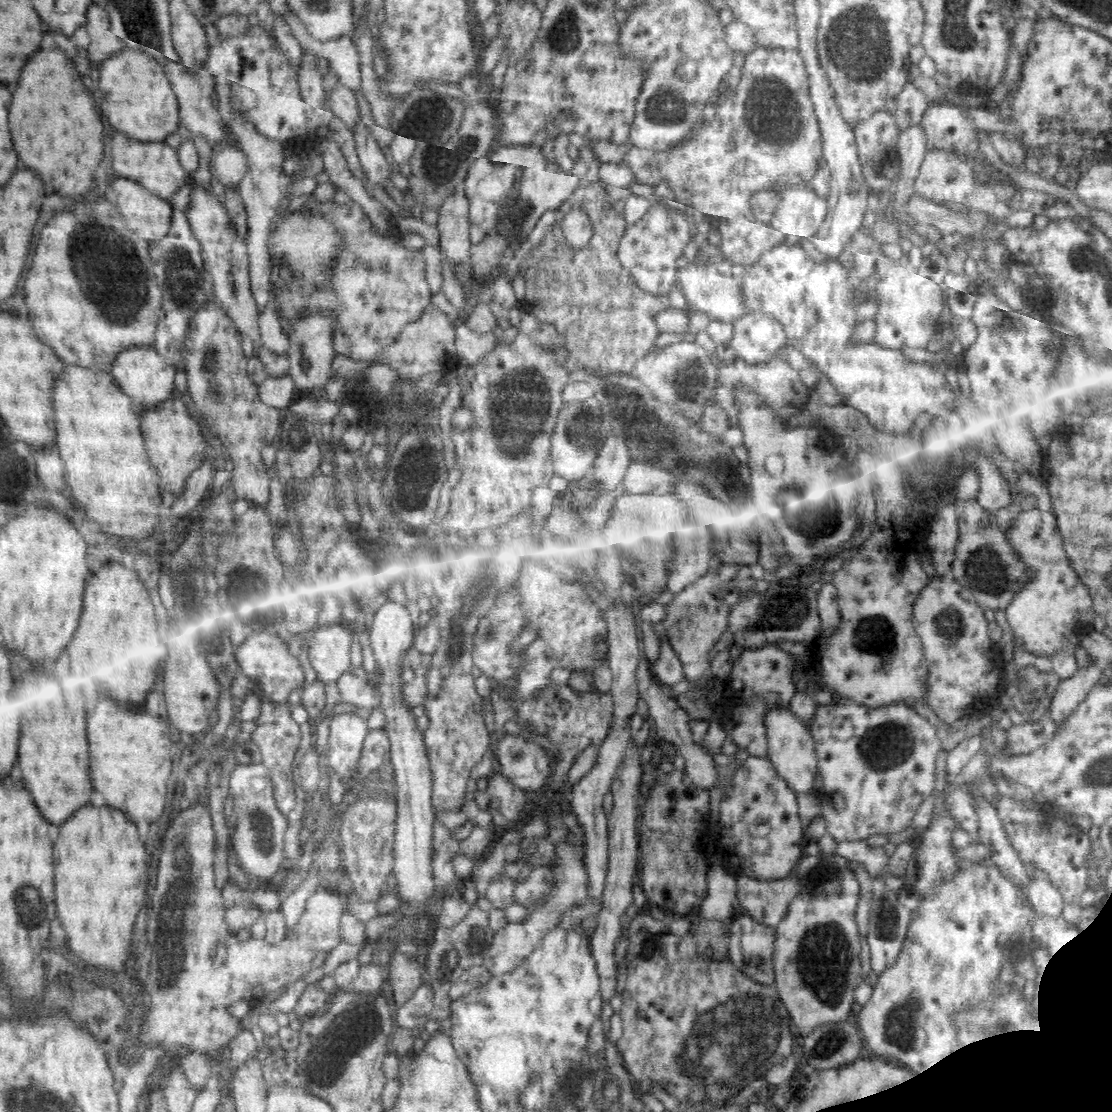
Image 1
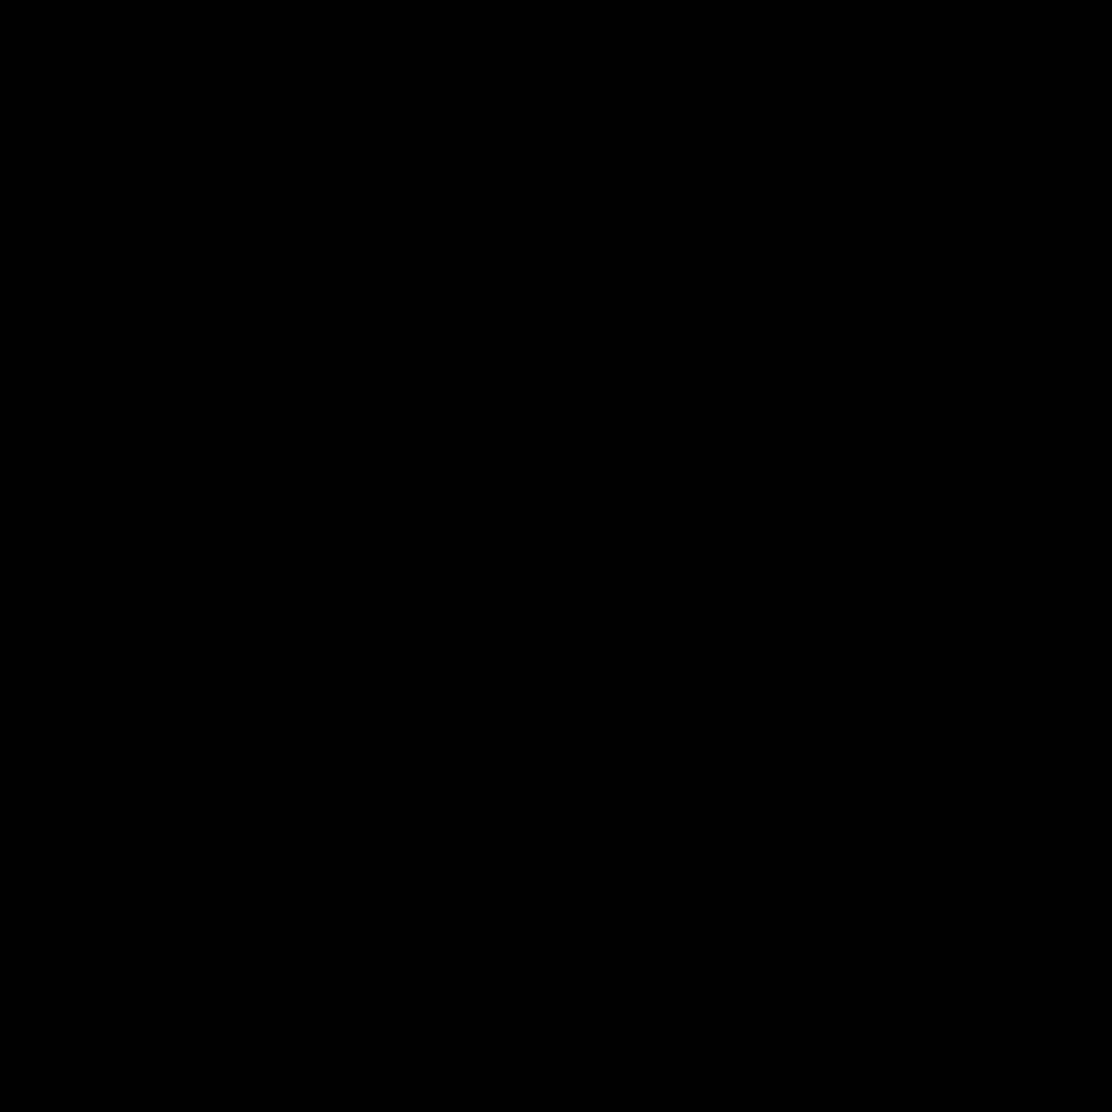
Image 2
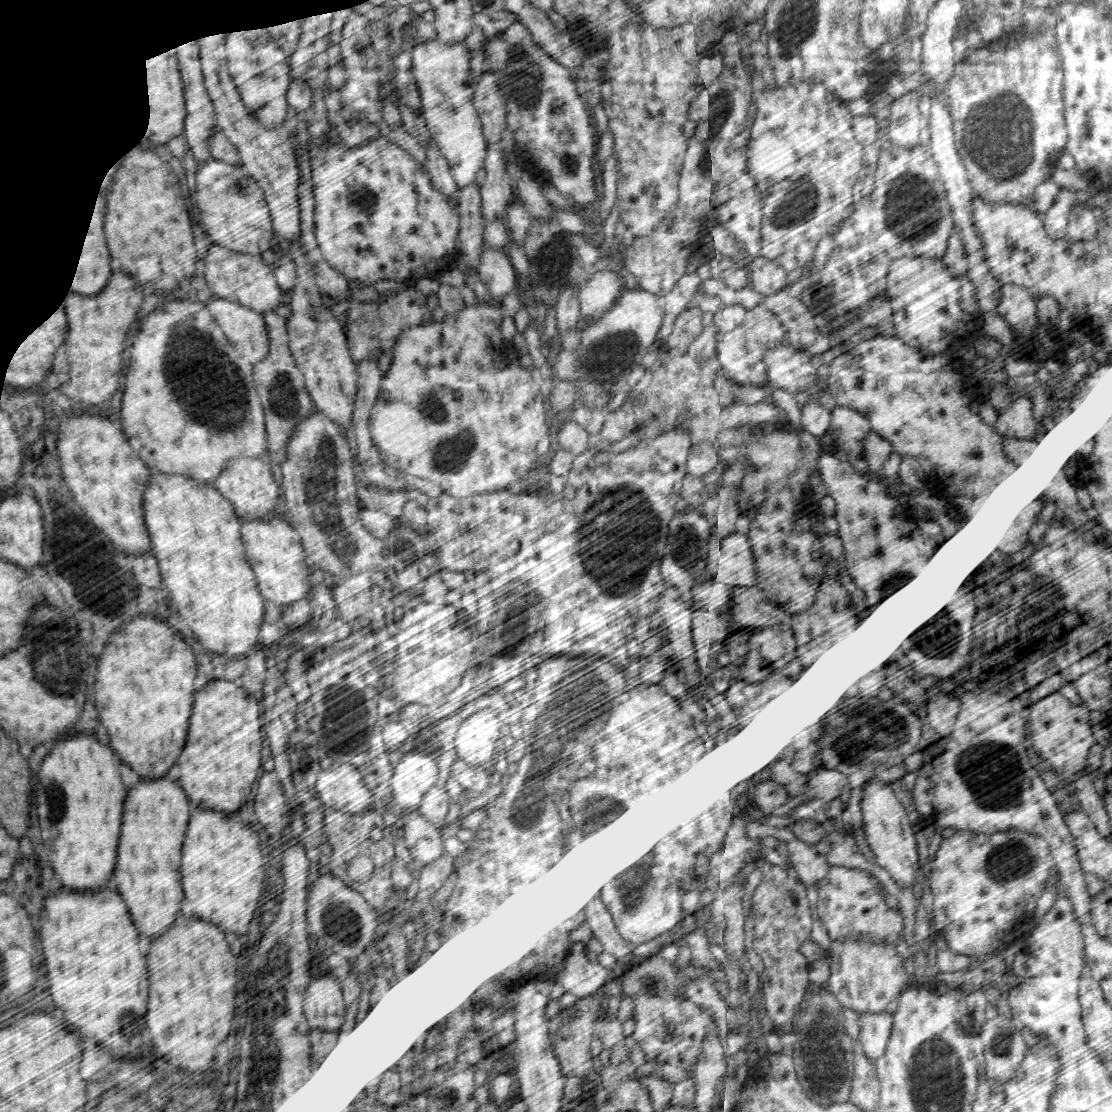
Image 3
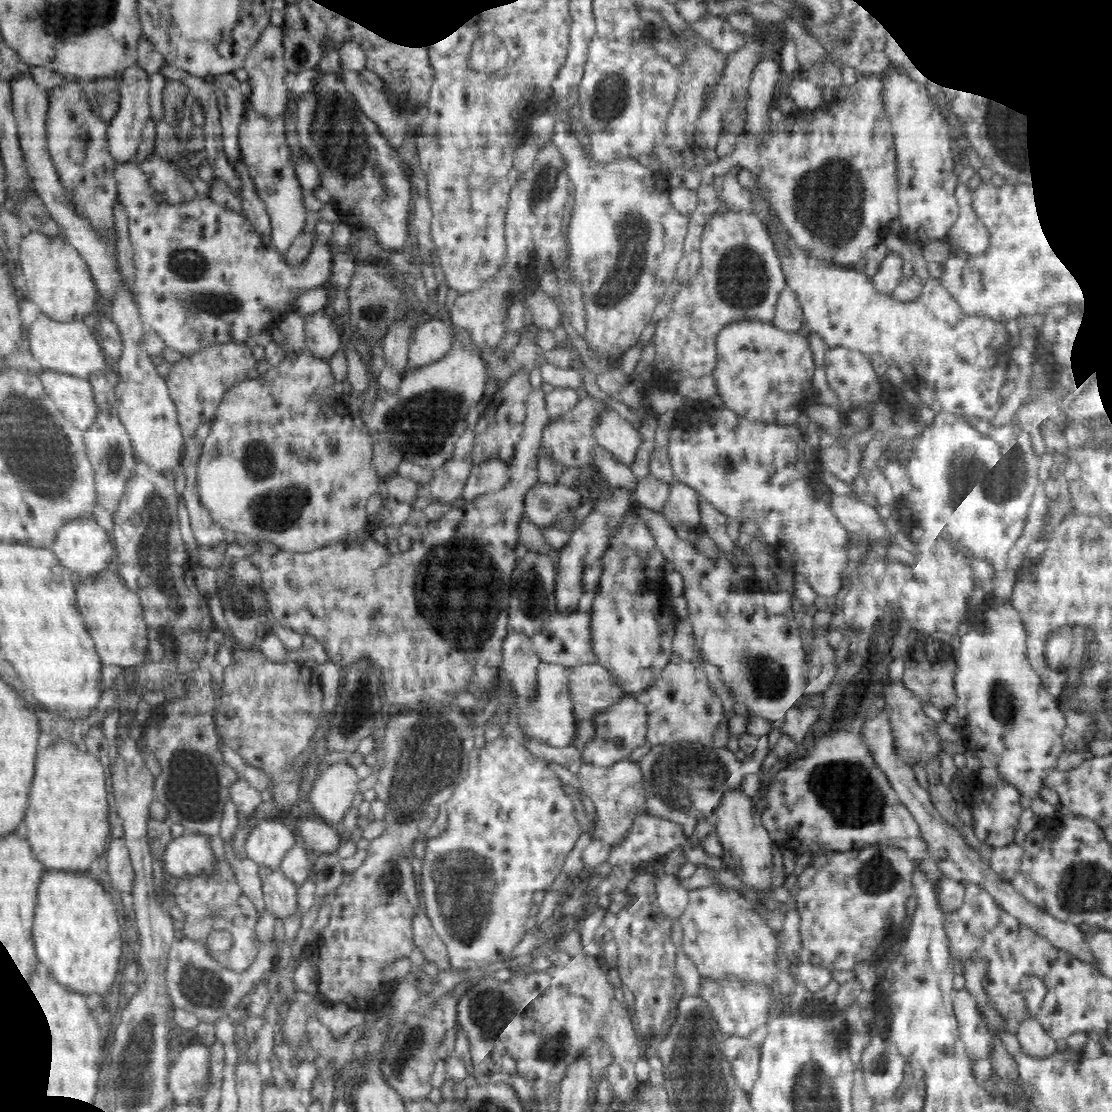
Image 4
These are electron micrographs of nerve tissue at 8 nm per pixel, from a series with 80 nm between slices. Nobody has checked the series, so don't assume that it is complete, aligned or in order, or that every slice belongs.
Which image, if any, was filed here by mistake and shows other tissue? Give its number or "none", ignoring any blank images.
none

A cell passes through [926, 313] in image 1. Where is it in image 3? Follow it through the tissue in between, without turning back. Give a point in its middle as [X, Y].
[1017, 423]

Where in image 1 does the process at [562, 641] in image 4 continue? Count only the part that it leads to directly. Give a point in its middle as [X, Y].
[642, 479]

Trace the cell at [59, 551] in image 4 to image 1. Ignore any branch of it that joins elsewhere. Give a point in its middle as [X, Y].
[149, 379]

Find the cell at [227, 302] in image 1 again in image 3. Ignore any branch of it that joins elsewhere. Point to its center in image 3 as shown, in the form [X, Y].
[318, 343]

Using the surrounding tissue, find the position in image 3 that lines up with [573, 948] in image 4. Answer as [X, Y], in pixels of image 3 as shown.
[734, 895]

